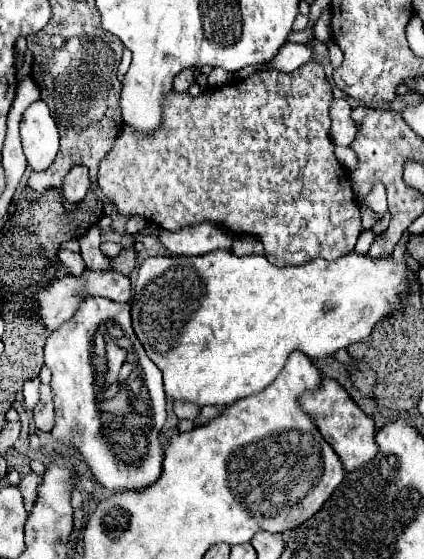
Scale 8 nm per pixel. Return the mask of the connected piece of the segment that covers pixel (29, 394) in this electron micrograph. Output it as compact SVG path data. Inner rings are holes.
M38 377L24 383L24 403L28 409L36 407L36 403L38 403L38 385L40 385Z

